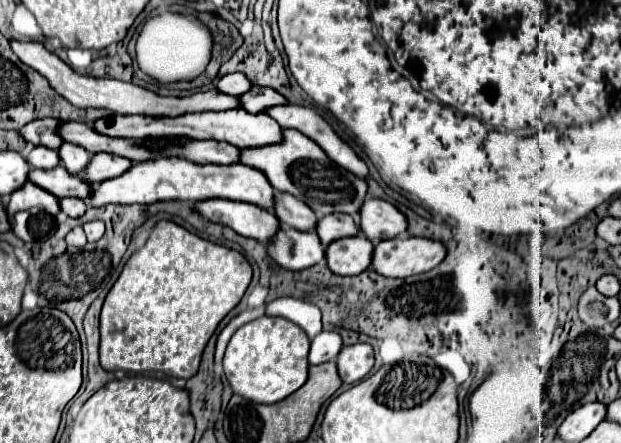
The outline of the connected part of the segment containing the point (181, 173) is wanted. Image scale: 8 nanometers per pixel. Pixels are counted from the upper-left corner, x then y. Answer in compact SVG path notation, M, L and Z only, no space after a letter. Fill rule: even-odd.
M160 156L156 160L136 162L132 170L124 172L118 178L104 180L94 188L94 206L104 204L154 204L160 200L188 200L188 202L200 202L208 198L226 198L226 200L238 200L256 204L260 208L266 208L272 212L274 204L274 190L268 182L268 178L250 166L244 166L240 162L232 166L216 166L216 164L194 164L186 158L166 158Z

